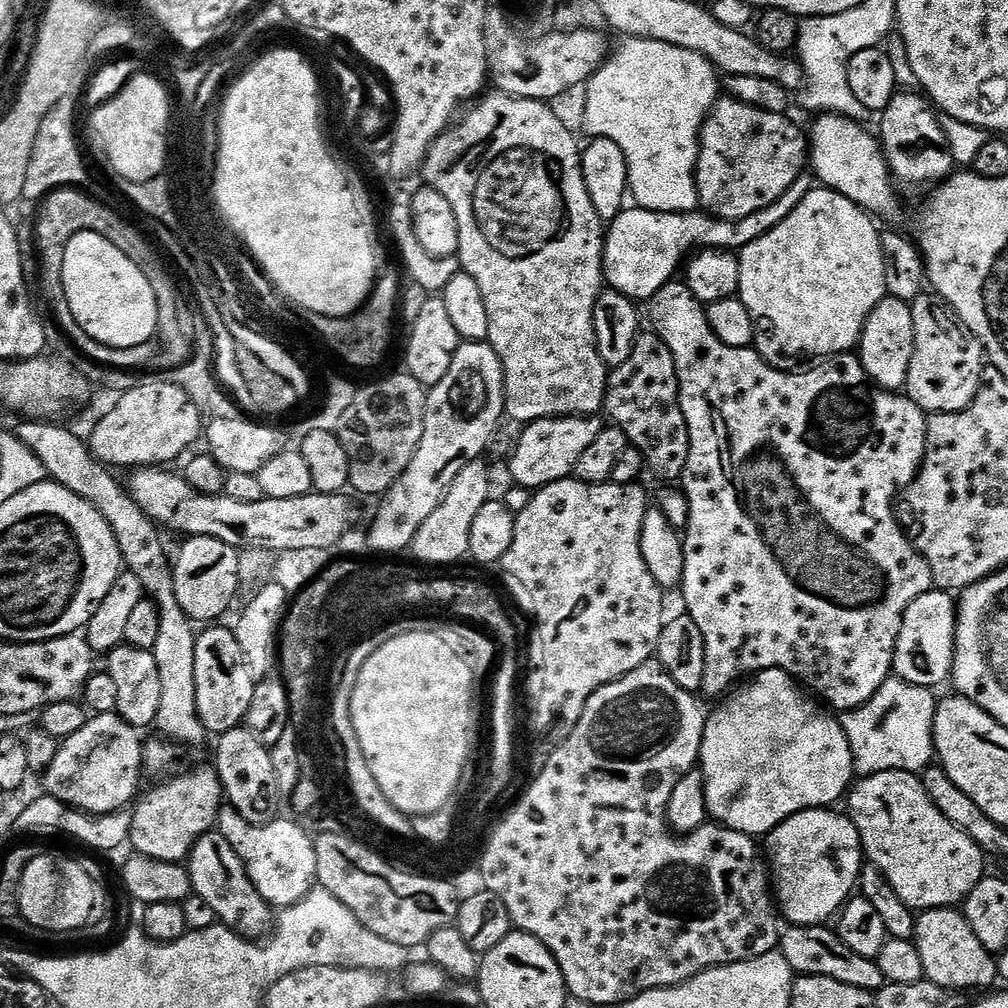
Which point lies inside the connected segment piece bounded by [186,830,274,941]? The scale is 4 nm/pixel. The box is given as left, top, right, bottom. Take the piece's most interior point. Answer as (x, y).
(217, 874)

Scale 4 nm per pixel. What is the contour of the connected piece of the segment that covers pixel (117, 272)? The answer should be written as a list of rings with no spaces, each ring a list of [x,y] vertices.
[[[79,232],[74,234],[74,238],[70,238],[62,262],[62,278],[64,296],[68,299],[68,305],[78,326],[82,326],[82,330],[90,334],[90,338],[94,338],[97,345],[105,349],[133,348],[149,343],[157,335],[162,305],[156,299],[148,275],[137,261],[131,260],[118,246],[114,246],[114,242],[106,242],[102,234]]]

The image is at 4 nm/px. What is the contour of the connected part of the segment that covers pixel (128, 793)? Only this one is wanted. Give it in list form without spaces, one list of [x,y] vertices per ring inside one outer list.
[[[116,712],[93,715],[78,734],[70,734],[59,741],[54,758],[42,776],[48,787],[45,788],[47,795],[93,816],[127,809],[141,791],[144,747],[140,736],[141,733]]]

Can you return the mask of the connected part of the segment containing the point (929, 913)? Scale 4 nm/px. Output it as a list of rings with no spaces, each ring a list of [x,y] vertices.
[[[930,908],[916,917],[914,943],[922,954],[922,966],[926,979],[952,991],[971,994],[979,988],[991,989],[998,980],[998,960],[993,953],[978,942],[978,934],[970,930],[970,922],[963,911],[951,908]]]

